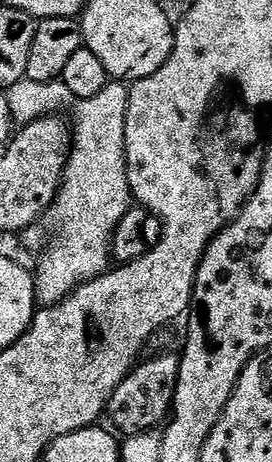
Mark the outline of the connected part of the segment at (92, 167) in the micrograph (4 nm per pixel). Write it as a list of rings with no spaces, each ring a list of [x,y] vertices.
[[[111,83],[100,91],[100,95],[92,95],[92,99],[78,101],[74,109],[74,121],[72,117],[72,144],[70,147],[70,157],[66,161],[66,169],[62,173],[62,185],[58,188],[58,194],[54,197],[54,203],[42,214],[40,223],[35,223],[25,230],[26,245],[30,249],[42,249],[42,254],[38,257],[38,269],[34,273],[34,292],[39,306],[56,305],[64,298],[69,297],[79,285],[85,281],[91,281],[102,276],[111,268],[112,258],[110,255],[110,241],[114,237],[116,227],[120,219],[132,208],[132,194],[128,183],[128,171],[126,170],[126,116],[128,115],[128,99],[130,98],[129,88],[122,83]]]

